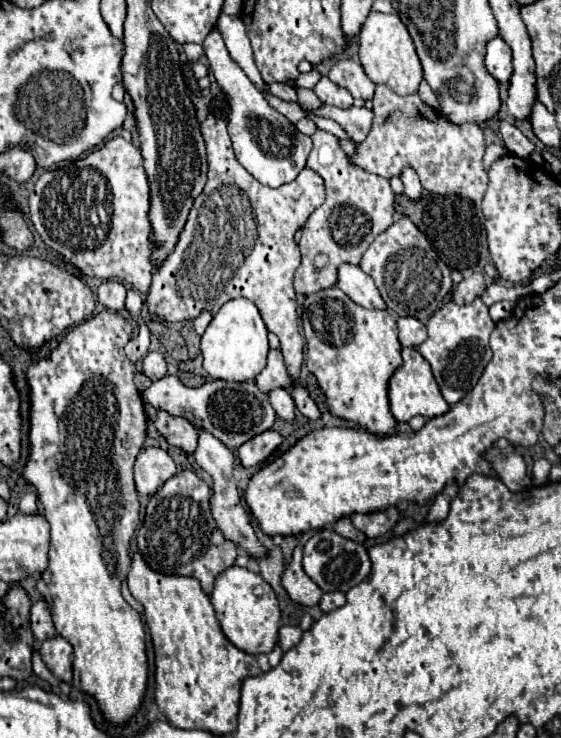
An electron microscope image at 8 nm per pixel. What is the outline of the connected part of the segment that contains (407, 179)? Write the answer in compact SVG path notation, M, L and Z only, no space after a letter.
M404 168L400 180L404 182L404 194L406 194L410 200L416 200L416 198L422 196L422 186L420 186L418 174L416 174L412 168Z

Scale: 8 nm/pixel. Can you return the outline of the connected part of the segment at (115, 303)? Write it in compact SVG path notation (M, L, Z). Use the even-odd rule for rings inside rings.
M116 280L102 282L98 288L98 302L110 310L120 310L124 308L124 298L126 298L126 286Z

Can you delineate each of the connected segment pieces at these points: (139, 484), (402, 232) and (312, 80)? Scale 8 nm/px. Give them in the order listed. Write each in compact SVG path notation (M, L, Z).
M144 448L136 456L134 480L140 496L154 494L168 478L176 474L176 464L172 456L162 448Z
M400 216L386 232L376 236L364 252L360 268L372 276L388 310L396 316L412 316L426 322L452 292L450 268L408 216Z
M310 70L308 74L300 74L294 84L296 84L296 86L304 86L304 88L314 88L314 84L316 84L320 78L322 78L322 76L320 76L318 70Z

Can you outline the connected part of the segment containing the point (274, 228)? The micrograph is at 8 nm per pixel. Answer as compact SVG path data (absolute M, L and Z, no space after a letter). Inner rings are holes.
M210 114L202 122L202 136L208 150L208 182L200 194L200 202L194 202L188 222L178 238L174 252L166 258L158 272L154 272L150 292L146 296L146 308L154 320L159 322L182 322L194 320L202 310L216 314L222 304L232 298L248 298L266 320L266 328L280 338L280 348L294 382L300 378L302 366L302 336L298 332L298 314L296 314L296 292L292 286L294 272L300 264L300 250L294 242L294 234L308 216L322 204L326 198L324 180L311 170L304 168L296 180L282 184L280 188L268 188L260 184L246 168L236 160L230 136L226 130L228 120L222 116Z

